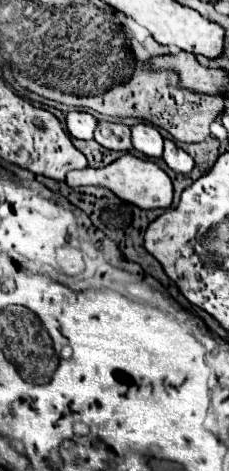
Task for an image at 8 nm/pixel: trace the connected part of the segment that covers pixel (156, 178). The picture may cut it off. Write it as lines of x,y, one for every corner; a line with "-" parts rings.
123,154
121,158
117,158
115,162
111,162
109,166
103,168
85,168
82,170
73,170
67,174
65,182
69,186
103,186
107,190
111,190
113,194
117,194
121,200
131,202
139,208
169,208
173,202
173,184
171,178
153,162
149,160
141,160
133,154

